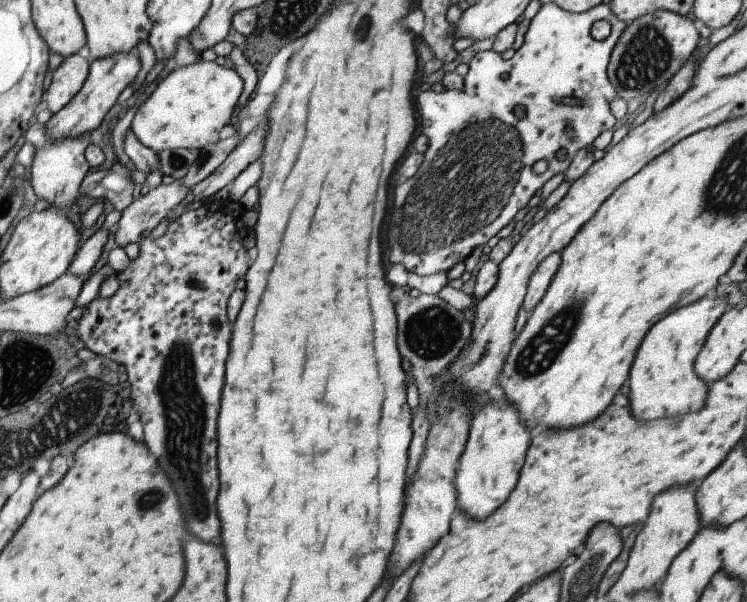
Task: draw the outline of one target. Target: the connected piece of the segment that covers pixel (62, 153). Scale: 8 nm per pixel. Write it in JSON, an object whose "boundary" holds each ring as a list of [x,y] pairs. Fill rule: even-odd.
{"boundary":[[[31,122],[26,127],[24,138],[34,146],[32,157],[31,174],[29,183],[37,199],[43,200],[45,208],[61,207],[76,202],[81,196],[84,176],[92,168],[87,164],[84,157],[85,147],[91,143],[90,134],[81,135],[76,139],[61,139],[51,142],[46,137],[44,126],[40,123]]]}

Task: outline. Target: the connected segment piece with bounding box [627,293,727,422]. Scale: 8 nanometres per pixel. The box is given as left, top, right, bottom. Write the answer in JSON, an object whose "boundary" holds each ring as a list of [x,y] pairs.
{"boundary":[[[710,293],[694,303],[673,310],[655,322],[645,334],[635,360],[629,370],[629,412],[637,420],[655,420],[655,418],[680,417],[701,410],[708,396],[705,381],[693,370],[693,361],[701,350],[709,330],[725,312],[726,299],[714,298]]]}

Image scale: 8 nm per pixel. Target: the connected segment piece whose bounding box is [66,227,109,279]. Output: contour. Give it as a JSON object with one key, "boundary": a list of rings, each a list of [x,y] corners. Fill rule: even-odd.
{"boundary":[[[103,227],[95,230],[95,232],[77,248],[66,271],[69,274],[77,275],[79,278],[86,278],[89,272],[91,272],[91,268],[95,266],[95,262],[99,260],[99,256],[101,256],[101,250],[103,250],[103,246],[105,246],[105,242],[107,242],[108,234],[108,230]]]}

